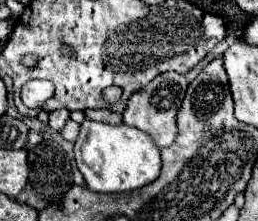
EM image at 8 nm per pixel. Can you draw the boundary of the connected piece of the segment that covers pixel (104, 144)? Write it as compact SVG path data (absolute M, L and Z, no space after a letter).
M83 121L75 141L75 161L85 177L85 185L97 193L139 189L155 181L161 171L161 155L153 137L125 123L109 125L101 121Z

